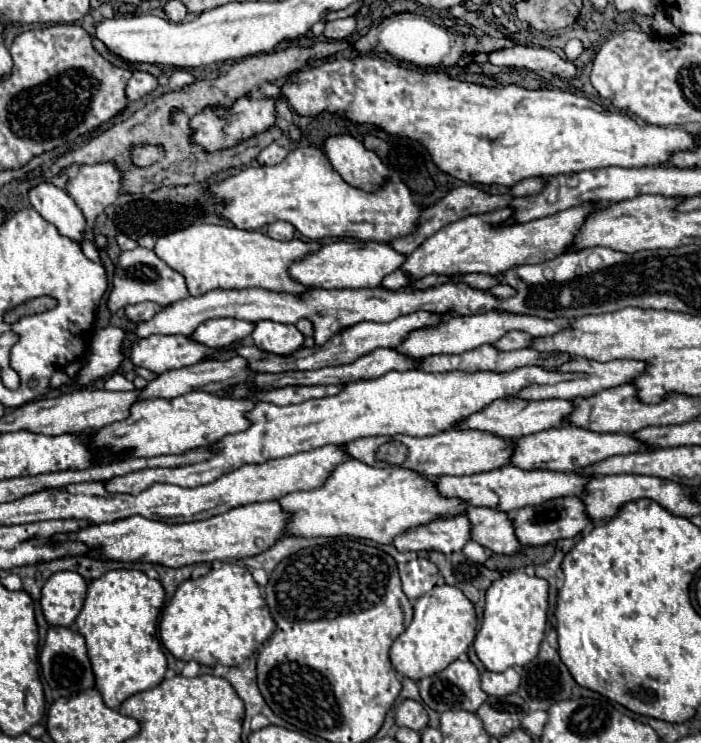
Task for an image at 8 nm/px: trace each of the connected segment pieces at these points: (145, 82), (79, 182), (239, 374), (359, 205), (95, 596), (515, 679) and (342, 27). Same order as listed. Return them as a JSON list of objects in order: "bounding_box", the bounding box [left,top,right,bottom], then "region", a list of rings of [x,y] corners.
[{"bounding_box":[126,72,158,102],"region":[[[134,72],[134,76],[130,78],[130,82],[126,86],[126,98],[130,102],[134,102],[134,100],[150,94],[156,86],[158,86],[158,80],[152,74],[148,74],[148,72]]]},{"bounding_box":[66,164,120,262],"region":[[[94,164],[94,166],[80,166],[80,172],[76,178],[68,180],[66,190],[70,198],[78,204],[78,208],[84,212],[88,222],[88,234],[82,242],[82,252],[92,262],[100,262],[100,254],[92,244],[92,228],[98,214],[104,212],[106,206],[110,206],[120,196],[120,172],[114,168],[114,164]]]},{"bounding_box":[138,358,252,400],"region":[[[230,358],[230,362],[218,362],[218,360],[206,360],[194,366],[186,368],[174,368],[158,374],[154,380],[150,380],[138,394],[138,400],[148,400],[148,398],[174,398],[186,392],[212,392],[216,394],[218,390],[224,390],[228,386],[234,386],[238,382],[246,382],[252,372],[246,370],[246,362],[242,358]]]},{"bounding_box":[206,146,420,242],"region":[[[314,146],[294,148],[276,166],[248,166],[236,176],[212,182],[206,190],[214,196],[216,214],[240,230],[260,230],[276,220],[284,220],[304,238],[314,242],[326,238],[390,242],[390,238],[406,234],[420,214],[420,208],[404,182],[388,180],[374,194],[352,188]]]},{"bounding_box":[76,570,166,710],"region":[[[110,570],[88,586],[84,606],[76,618],[76,628],[84,636],[88,646],[88,658],[92,662],[92,672],[96,678],[96,688],[102,694],[106,706],[116,710],[132,694],[144,692],[158,686],[164,680],[166,656],[158,642],[158,614],[164,604],[164,588],[158,580],[150,580],[140,570]]]},{"bounding_box":[480,668,520,696],"region":[[[508,668],[506,672],[500,672],[500,674],[484,672],[480,684],[488,696],[508,696],[518,690],[520,674],[514,668]]]},{"bounding_box":[324,18,356,40],"region":[[[344,18],[344,20],[332,20],[326,22],[324,26],[324,38],[326,40],[348,40],[356,28],[354,18]]]}]

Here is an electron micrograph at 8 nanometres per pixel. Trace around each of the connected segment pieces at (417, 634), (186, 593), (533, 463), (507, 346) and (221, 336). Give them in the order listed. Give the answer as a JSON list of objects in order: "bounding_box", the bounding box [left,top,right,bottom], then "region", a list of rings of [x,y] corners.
[{"bounding_box":[390,586,476,680],"region":[[[434,586],[414,604],[414,618],[410,626],[394,640],[390,648],[390,662],[402,676],[422,680],[438,674],[450,662],[458,660],[468,650],[476,636],[476,614],[472,602],[454,586]]]},{"bounding_box":[160,562,274,666],"region":[[[224,562],[206,576],[182,582],[160,618],[160,640],[164,648],[178,660],[194,660],[204,666],[238,666],[272,632],[274,620],[258,584],[248,568],[232,562]]]},{"bounding_box":[510,426,646,472],"region":[[[558,426],[550,430],[542,430],[536,434],[522,436],[512,442],[510,464],[518,466],[520,470],[554,470],[554,472],[576,472],[584,466],[602,462],[610,456],[630,454],[646,450],[646,446],[638,446],[634,438],[628,434],[594,434],[590,430],[574,428],[574,426]]]},{"bounding_box":[492,332,532,352],"region":[[[506,332],[500,340],[496,340],[492,346],[496,350],[502,350],[502,352],[510,352],[510,350],[518,350],[518,348],[526,348],[528,342],[530,342],[532,336],[528,336],[526,332]]]},{"bounding_box":[192,318,256,348],"region":[[[214,318],[202,322],[198,330],[192,334],[196,342],[202,342],[208,348],[226,348],[234,342],[242,342],[250,338],[256,324],[238,318]]]}]

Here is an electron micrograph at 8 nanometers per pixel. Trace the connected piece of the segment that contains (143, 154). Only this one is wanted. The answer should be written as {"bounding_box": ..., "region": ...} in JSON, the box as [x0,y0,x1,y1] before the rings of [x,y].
{"bounding_box":[132,146,164,166],"region":[[[142,146],[142,148],[134,148],[132,152],[132,160],[138,166],[150,166],[152,162],[158,162],[162,156],[164,152],[158,146]]]}

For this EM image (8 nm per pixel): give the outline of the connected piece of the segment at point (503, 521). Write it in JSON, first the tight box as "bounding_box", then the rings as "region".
{"bounding_box":[466,506,520,554],"region":[[[470,506],[466,516],[470,520],[470,536],[480,546],[490,548],[496,554],[514,554],[520,548],[508,514]]]}

